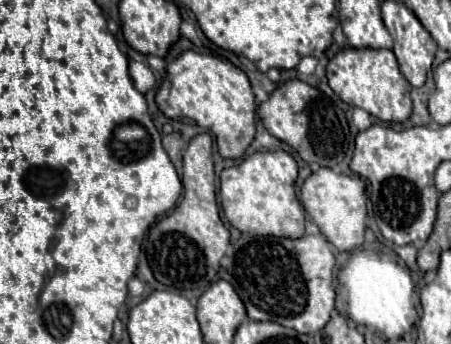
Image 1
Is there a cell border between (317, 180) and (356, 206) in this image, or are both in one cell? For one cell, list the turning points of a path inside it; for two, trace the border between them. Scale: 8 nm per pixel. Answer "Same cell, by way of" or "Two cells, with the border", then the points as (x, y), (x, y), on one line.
Same cell, by way of (331, 185), (350, 198)

